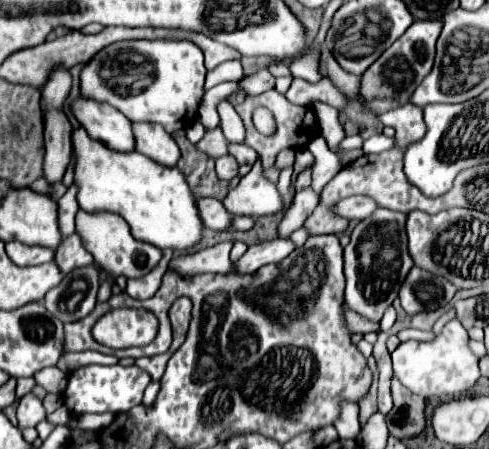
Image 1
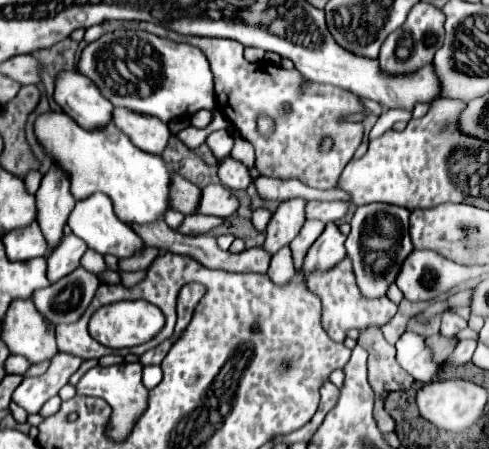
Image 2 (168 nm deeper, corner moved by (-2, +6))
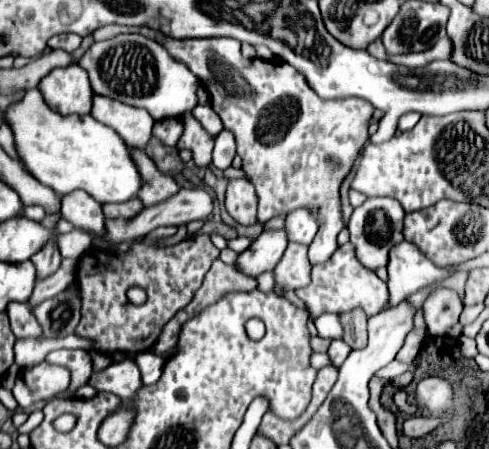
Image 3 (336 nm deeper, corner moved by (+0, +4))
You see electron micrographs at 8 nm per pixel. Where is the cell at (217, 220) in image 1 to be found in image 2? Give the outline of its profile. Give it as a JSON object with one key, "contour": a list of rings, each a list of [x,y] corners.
{"contour":[[[173,174],[171,182],[171,208],[183,212],[185,216],[197,214],[201,204],[201,188],[191,184],[189,180],[181,178],[179,174]]]}

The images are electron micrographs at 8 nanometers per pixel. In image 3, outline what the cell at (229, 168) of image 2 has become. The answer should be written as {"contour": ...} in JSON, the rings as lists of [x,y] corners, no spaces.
{"contour":[[[229,180],[225,210],[241,226],[253,226],[257,222],[257,194],[249,180]]]}

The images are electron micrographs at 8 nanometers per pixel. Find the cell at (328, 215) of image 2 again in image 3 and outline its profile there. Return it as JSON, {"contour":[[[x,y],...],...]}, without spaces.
{"contour":[[[295,210],[285,218],[285,232],[289,242],[309,246],[317,232],[317,222],[307,210]]]}

